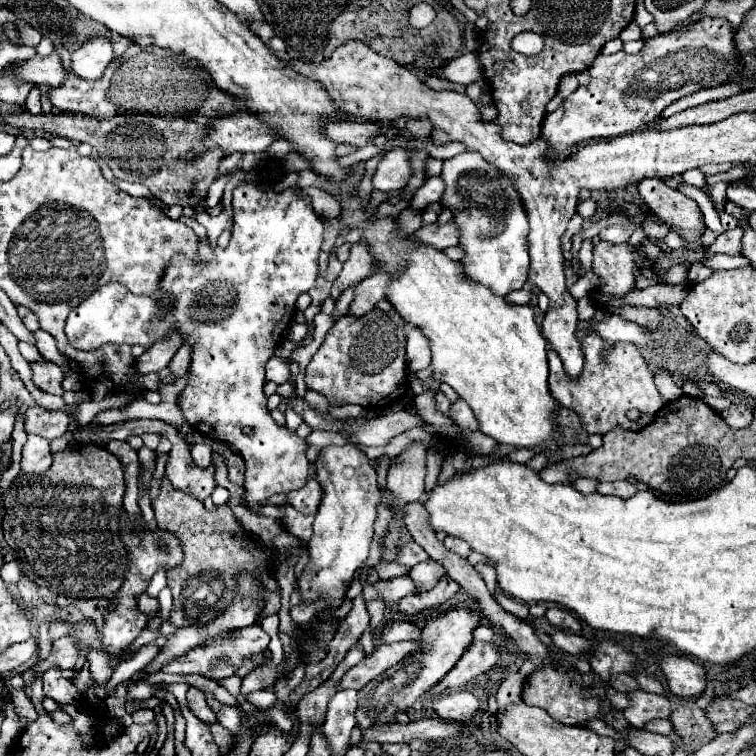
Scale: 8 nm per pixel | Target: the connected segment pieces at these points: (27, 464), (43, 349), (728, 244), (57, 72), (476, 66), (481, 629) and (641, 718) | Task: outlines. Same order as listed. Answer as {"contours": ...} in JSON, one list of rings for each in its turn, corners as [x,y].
{"contours":[[[[29,435],[21,453],[21,473],[45,473],[51,465],[49,441],[39,435]]],[[[39,329],[39,331],[33,333],[33,335],[35,335],[35,339],[37,339],[37,349],[39,349],[39,353],[41,353],[45,359],[57,363],[59,367],[67,367],[67,365],[69,365],[69,363],[59,355],[55,337],[51,337],[49,333],[45,333],[43,329]]],[[[735,227],[731,231],[723,231],[717,241],[709,247],[709,253],[727,253],[727,255],[739,255],[741,253],[741,239],[743,229]]],[[[51,53],[47,57],[33,57],[29,61],[23,61],[21,65],[13,65],[15,67],[15,73],[19,79],[23,81],[31,81],[35,85],[51,85],[51,87],[57,87],[63,77],[65,77],[65,71],[63,71],[63,63],[59,59],[57,53]]],[[[471,51],[471,53],[465,53],[465,55],[453,59],[445,67],[445,71],[441,75],[443,75],[443,79],[455,81],[455,83],[463,83],[463,85],[469,85],[469,83],[481,79],[479,53],[477,51]]],[[[481,625],[474,630],[473,640],[488,642],[488,643],[496,643],[497,636],[495,635],[495,631],[491,626]]],[[[635,689],[627,693],[627,697],[631,703],[625,709],[625,719],[635,727],[643,727],[647,721],[653,721],[653,719],[671,717],[671,703],[667,697],[647,693],[643,689]]]]}

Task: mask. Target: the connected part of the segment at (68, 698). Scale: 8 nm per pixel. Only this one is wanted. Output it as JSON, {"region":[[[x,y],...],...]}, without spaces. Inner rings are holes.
{"region":[[[51,667],[41,677],[43,677],[43,693],[55,699],[57,703],[73,703],[75,699],[79,699],[77,687],[63,669]]]}

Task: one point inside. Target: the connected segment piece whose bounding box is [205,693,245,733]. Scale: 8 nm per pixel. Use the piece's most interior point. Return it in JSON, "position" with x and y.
{"position":[229,717]}

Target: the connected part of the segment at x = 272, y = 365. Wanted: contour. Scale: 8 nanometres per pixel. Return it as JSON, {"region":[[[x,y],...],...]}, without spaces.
{"region":[[[273,355],[271,361],[267,363],[267,381],[273,381],[273,383],[281,385],[287,379],[289,379],[289,363]]]}

